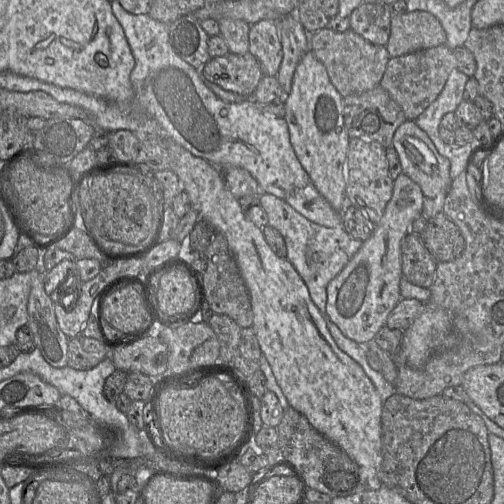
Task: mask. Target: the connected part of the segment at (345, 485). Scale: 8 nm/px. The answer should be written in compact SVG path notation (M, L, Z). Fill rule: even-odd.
M291 406L284 410L283 418L277 426L277 433L280 455L298 468L309 488L327 494L331 498L350 496L367 489L366 471Z

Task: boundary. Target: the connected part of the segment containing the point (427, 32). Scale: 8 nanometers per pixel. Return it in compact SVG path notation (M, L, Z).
M426 11L393 14L390 35L385 46L391 58L446 43L446 33L440 21Z

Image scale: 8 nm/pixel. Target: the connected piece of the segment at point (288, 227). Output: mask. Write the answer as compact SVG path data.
M261 193L259 205L267 213L268 225L277 229L283 236L287 247L287 259L306 284L312 301L331 321L326 312L328 283L345 267L363 241L349 235L344 229L343 222L334 228L314 223L273 194Z

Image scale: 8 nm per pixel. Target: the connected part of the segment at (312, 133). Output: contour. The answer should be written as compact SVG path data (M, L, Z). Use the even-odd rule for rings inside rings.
M308 51L298 63L284 106L290 143L299 162L320 194L343 215L347 209L346 158L350 140L344 124L343 97L312 51Z

